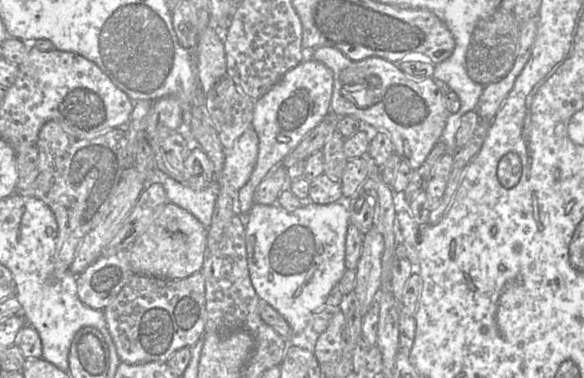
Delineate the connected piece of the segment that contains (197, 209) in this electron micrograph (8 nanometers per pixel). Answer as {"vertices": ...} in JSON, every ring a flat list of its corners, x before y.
{"vertices":[[157,172,156,179,148,179,148,183,155,182,164,186,169,202,190,212,208,230,219,193,219,184,216,181,201,191,195,191,164,173]]}

